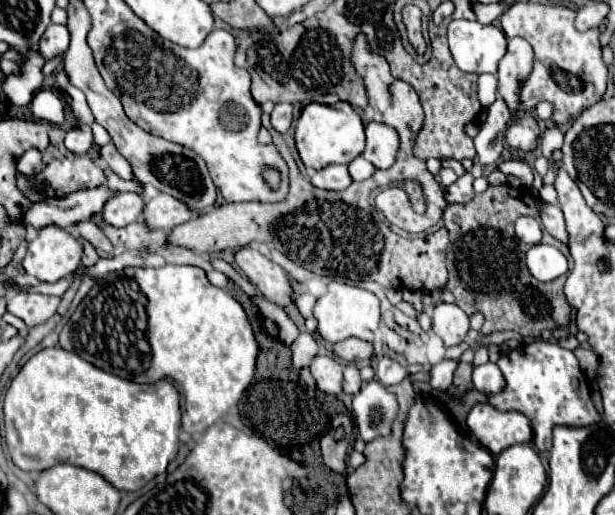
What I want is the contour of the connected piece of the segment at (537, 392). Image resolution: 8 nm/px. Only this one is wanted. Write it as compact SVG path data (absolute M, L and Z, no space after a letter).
M533 340L501 354L497 366L503 372L507 386L501 394L489 396L489 404L497 410L515 410L525 414L531 420L533 444L539 452L549 450L553 426L589 426L599 422L587 380L571 350L565 350L555 342Z

